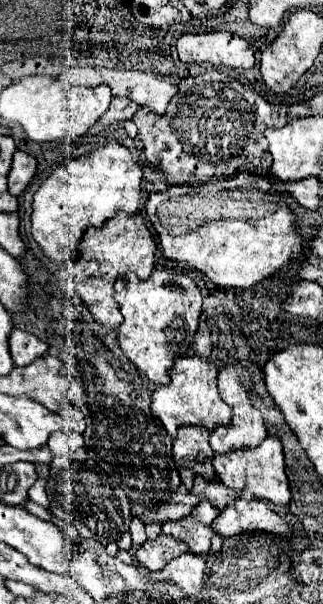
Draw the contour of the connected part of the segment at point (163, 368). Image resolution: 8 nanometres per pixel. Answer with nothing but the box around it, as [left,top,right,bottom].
[114,270,202,384]

